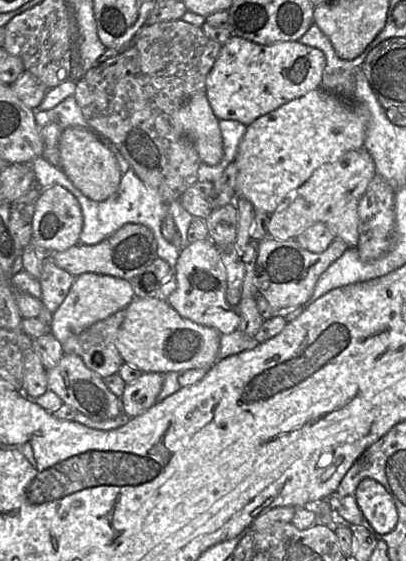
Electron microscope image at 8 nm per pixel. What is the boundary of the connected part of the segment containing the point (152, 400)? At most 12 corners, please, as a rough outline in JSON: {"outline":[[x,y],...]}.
{"outline":[[149,372],[126,384],[124,413],[137,417],[155,405],[164,374]]}

